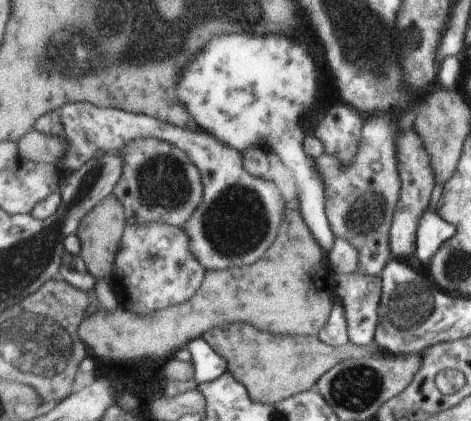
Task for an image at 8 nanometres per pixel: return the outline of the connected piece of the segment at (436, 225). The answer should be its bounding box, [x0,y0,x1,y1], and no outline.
[413,210,455,266]

